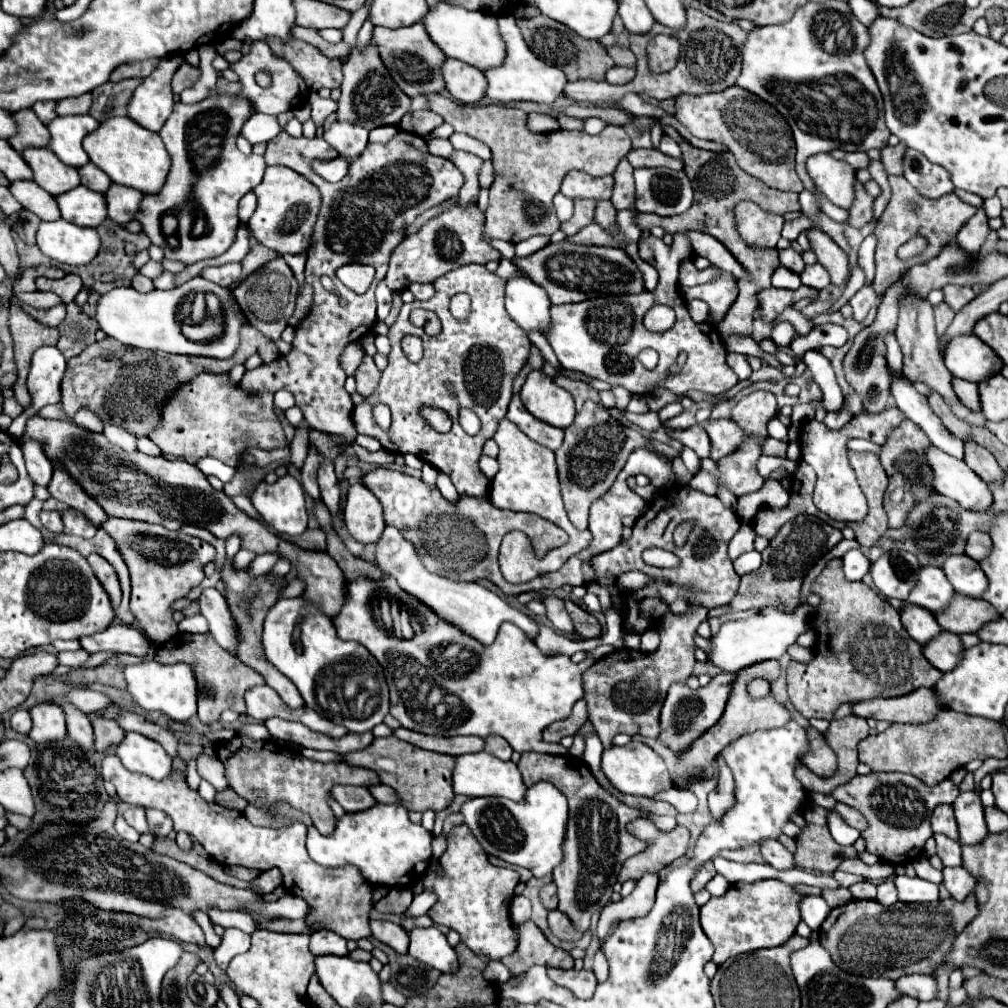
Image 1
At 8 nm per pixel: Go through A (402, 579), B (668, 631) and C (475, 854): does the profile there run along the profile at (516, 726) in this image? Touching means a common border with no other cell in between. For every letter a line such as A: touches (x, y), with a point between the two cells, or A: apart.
A: touches (455, 625)
B: touches (590, 667)
C: apart

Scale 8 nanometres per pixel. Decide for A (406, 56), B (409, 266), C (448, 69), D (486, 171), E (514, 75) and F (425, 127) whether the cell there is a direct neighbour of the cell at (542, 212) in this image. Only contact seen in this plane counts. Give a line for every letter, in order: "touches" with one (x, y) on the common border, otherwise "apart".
A: touches (433, 92)
B: touches (483, 229)
C: touches (463, 103)
D: touches (493, 174)
E: touches (499, 103)
F: touches (436, 113)

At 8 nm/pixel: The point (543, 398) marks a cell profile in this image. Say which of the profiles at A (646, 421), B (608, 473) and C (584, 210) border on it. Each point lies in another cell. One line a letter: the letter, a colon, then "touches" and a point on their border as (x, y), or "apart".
A: apart
B: touches (571, 423)
C: apart

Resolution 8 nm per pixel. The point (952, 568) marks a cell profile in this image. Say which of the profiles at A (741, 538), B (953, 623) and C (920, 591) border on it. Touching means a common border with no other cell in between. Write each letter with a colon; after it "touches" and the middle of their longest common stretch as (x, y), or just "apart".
A: apart
B: touches (968, 595)
C: touches (948, 580)

